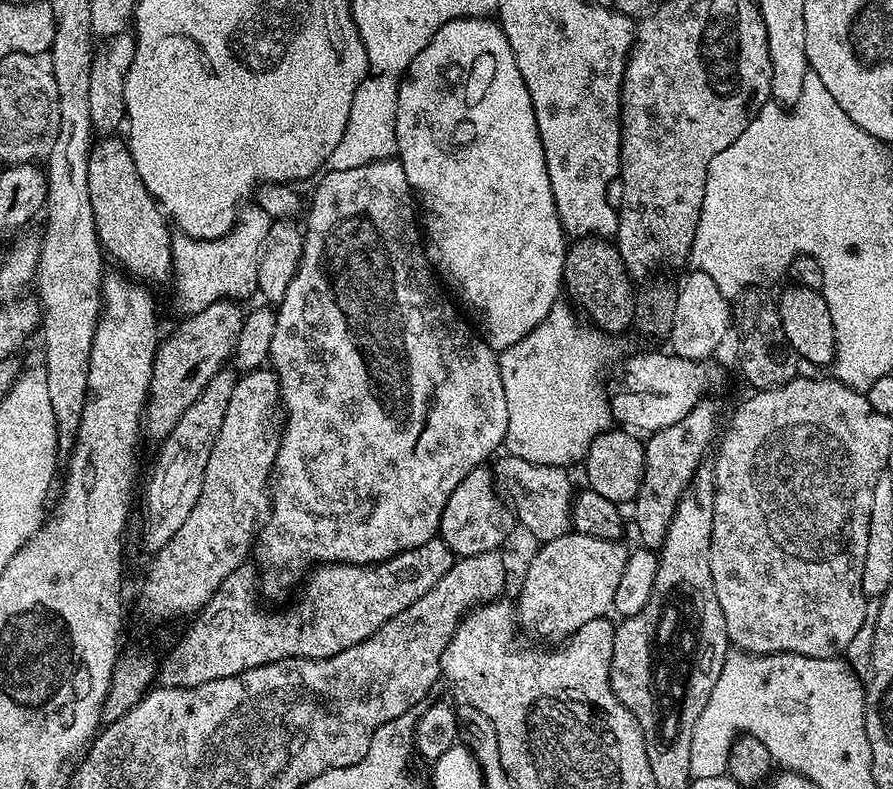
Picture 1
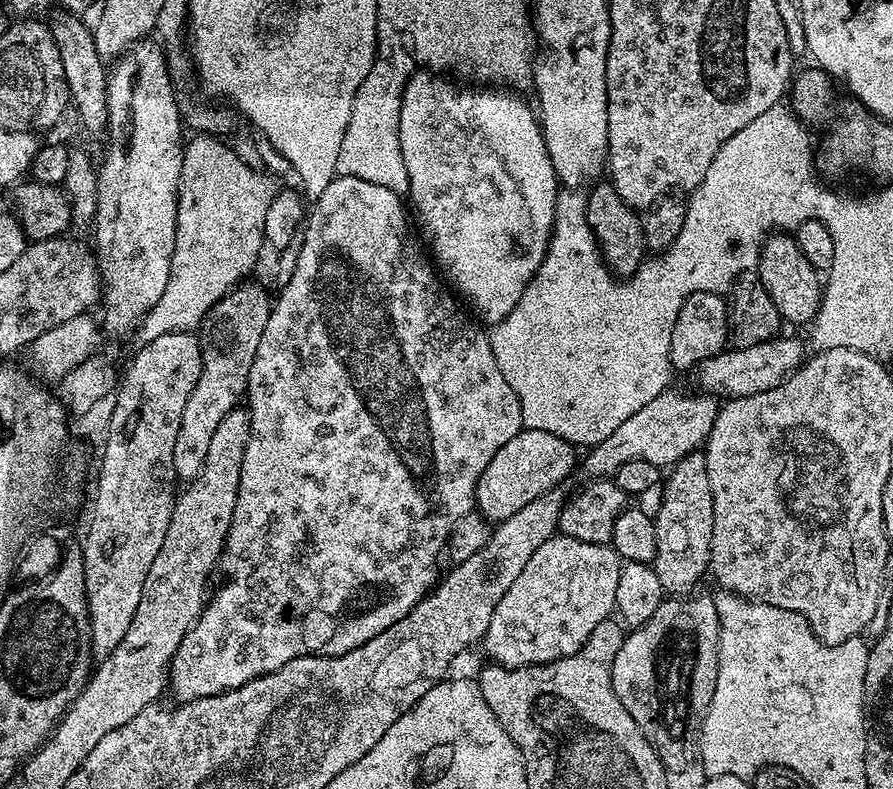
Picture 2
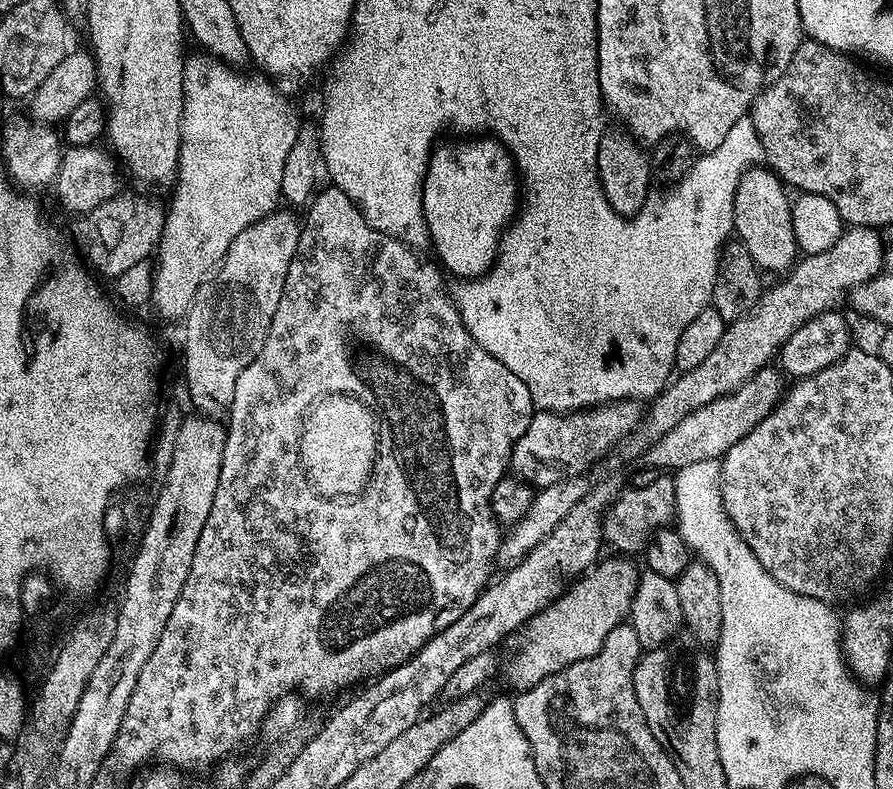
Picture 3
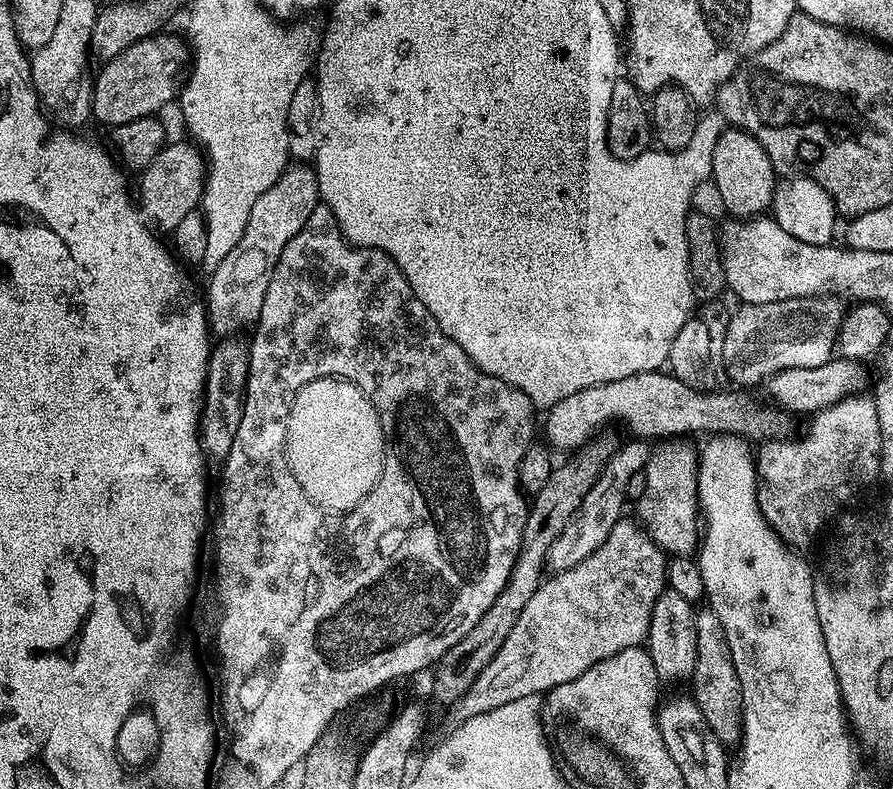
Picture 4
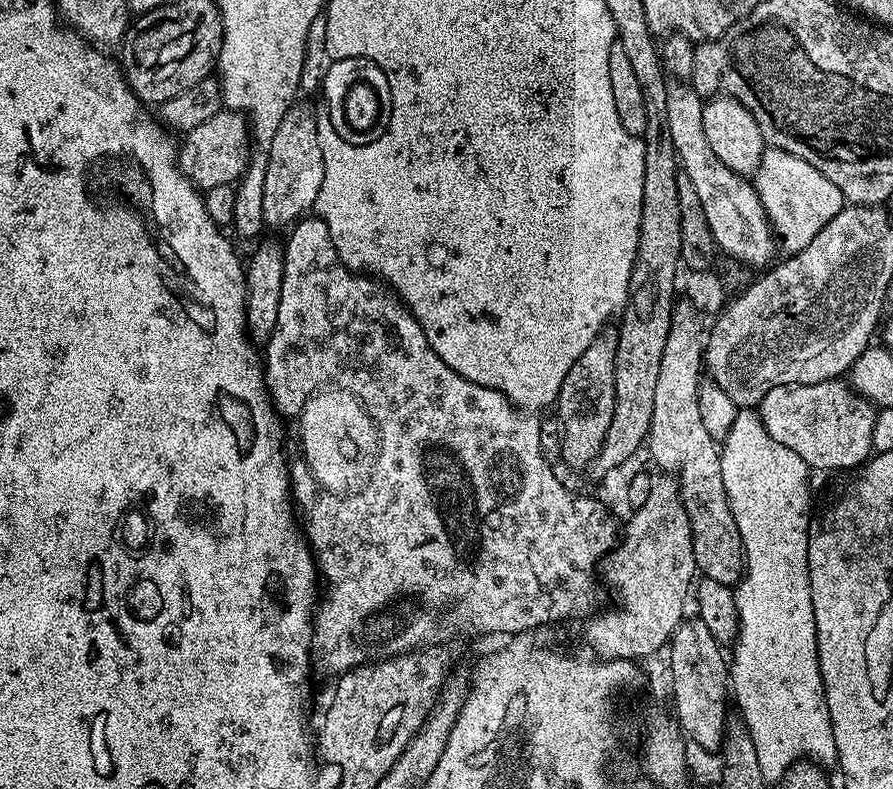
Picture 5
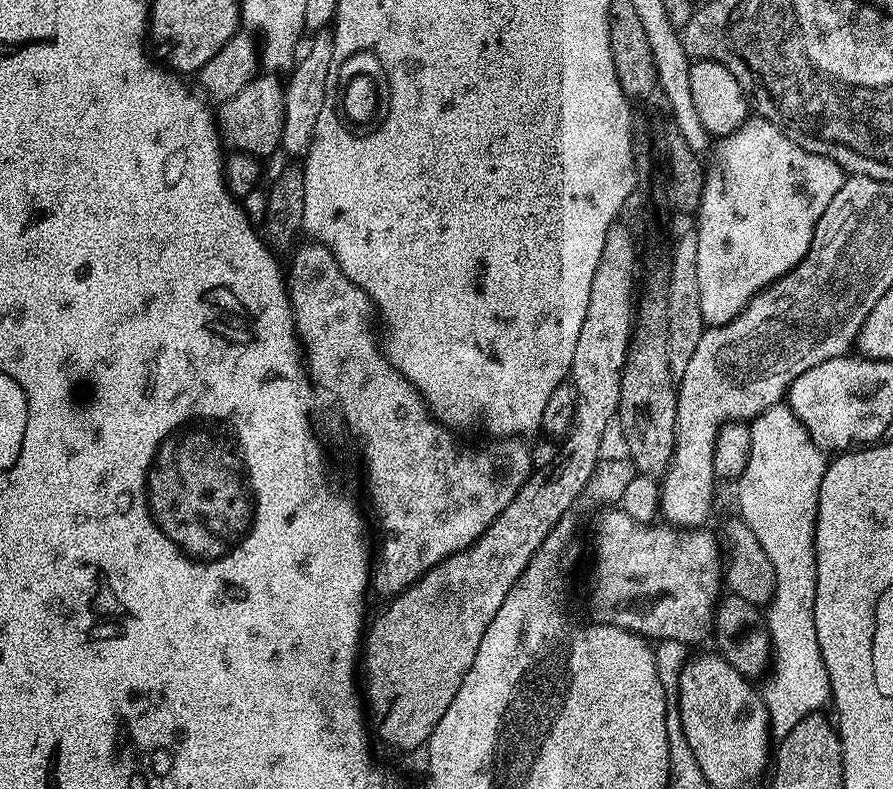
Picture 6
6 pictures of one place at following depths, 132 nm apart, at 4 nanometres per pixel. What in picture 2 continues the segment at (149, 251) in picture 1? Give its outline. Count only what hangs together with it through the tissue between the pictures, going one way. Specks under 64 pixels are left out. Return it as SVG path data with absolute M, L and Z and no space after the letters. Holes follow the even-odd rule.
M63 10L55 13L57 16L50 20L52 37L58 46L58 54L62 58L62 74L66 78L66 86L68 87L68 95L70 97L71 107L76 107L76 112L80 115L80 120L92 132L103 133L108 127L108 103L106 102L106 86L108 85L108 72L104 61L98 54L98 50L94 46L94 38L92 37L92 28L84 25L79 15Z

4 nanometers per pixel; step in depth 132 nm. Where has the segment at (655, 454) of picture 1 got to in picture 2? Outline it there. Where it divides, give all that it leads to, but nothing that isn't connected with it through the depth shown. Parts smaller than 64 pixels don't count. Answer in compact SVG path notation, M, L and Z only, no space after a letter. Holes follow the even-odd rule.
M697 450L683 456L680 461L671 465L669 474L663 481L664 497L654 511L656 522L656 556L652 560L652 568L658 574L658 582L662 582L665 593L676 598L684 598L697 591L696 583L710 572L712 563L712 531L714 530L714 502L710 490L710 478L706 470L703 451Z

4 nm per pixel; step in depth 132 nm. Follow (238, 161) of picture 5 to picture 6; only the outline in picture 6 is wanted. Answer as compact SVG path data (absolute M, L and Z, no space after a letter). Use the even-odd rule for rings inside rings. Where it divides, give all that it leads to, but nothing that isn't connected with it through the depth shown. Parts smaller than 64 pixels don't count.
M276 74L257 75L238 94L234 94L234 98L219 105L218 127L223 143L237 152L263 158L275 148L279 149L284 129L284 84L281 77Z

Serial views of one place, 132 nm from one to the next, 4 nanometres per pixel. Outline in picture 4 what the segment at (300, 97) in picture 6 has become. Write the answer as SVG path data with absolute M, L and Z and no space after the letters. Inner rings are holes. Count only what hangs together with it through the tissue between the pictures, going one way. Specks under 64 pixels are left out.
M296 162L285 168L278 182L274 182L274 186L270 186L270 190L266 190L266 194L262 194L258 202L254 202L254 210L250 210L250 222L246 222L246 230L238 246L234 246L234 250L230 250L230 254L226 254L220 265L210 272L212 281L208 284L208 292L206 291L206 307L208 327L213 337L235 336L241 331L239 328L255 323L262 310L262 298L266 298L266 286L270 286L270 278L278 266L278 258L282 258L282 250L286 250L286 242L290 242L290 238L294 238L294 234L298 234L302 226L306 226L310 214L314 214L319 203L320 187L316 181L315 167L304 162Z

